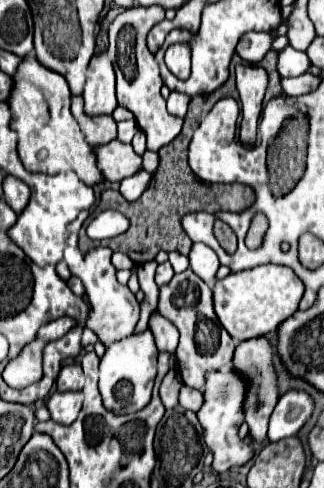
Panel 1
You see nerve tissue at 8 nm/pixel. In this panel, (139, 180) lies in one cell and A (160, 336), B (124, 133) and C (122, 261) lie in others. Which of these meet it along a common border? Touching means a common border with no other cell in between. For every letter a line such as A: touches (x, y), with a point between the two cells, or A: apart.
A: apart
B: apart
C: apart

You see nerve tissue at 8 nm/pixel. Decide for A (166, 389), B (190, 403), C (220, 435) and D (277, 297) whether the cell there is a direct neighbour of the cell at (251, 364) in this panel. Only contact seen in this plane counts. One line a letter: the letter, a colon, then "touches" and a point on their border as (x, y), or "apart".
A: apart
B: apart
C: touches (244, 391)
D: touches (250, 337)

